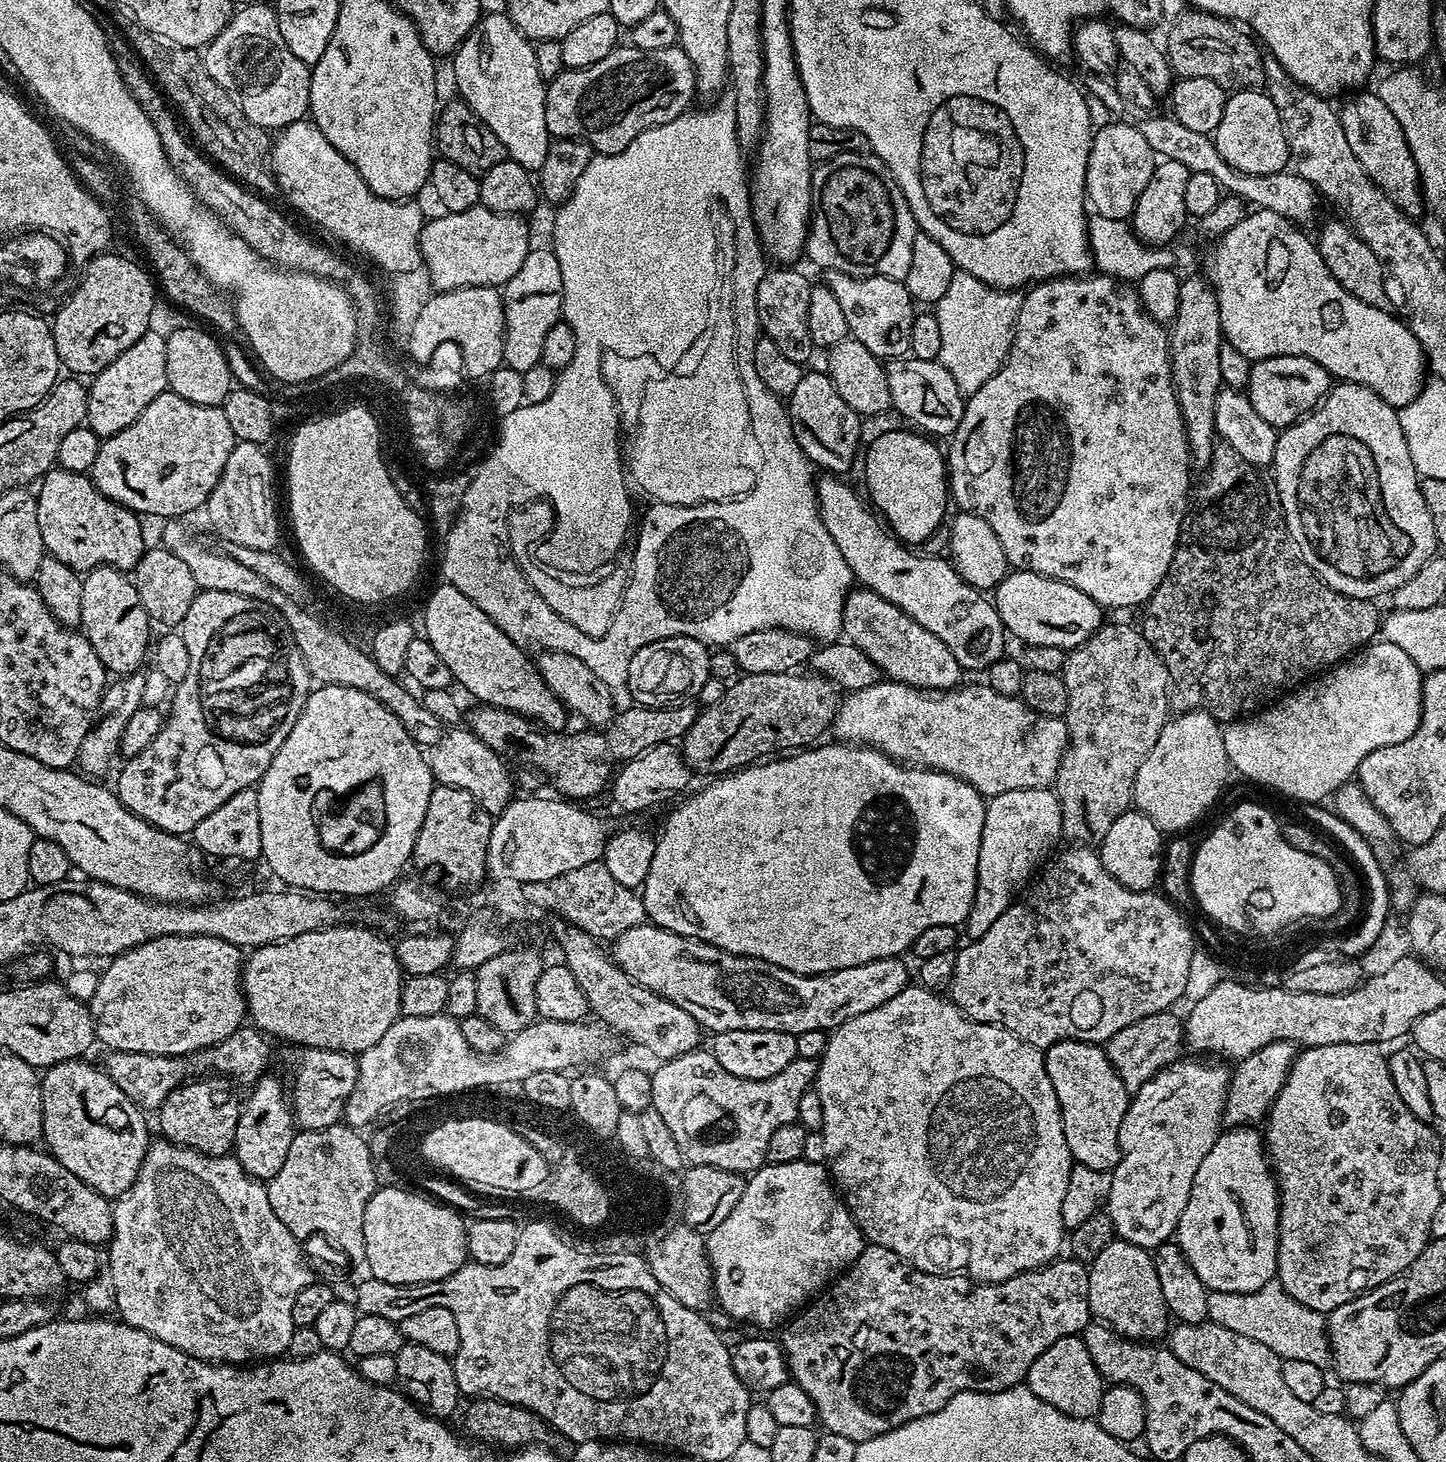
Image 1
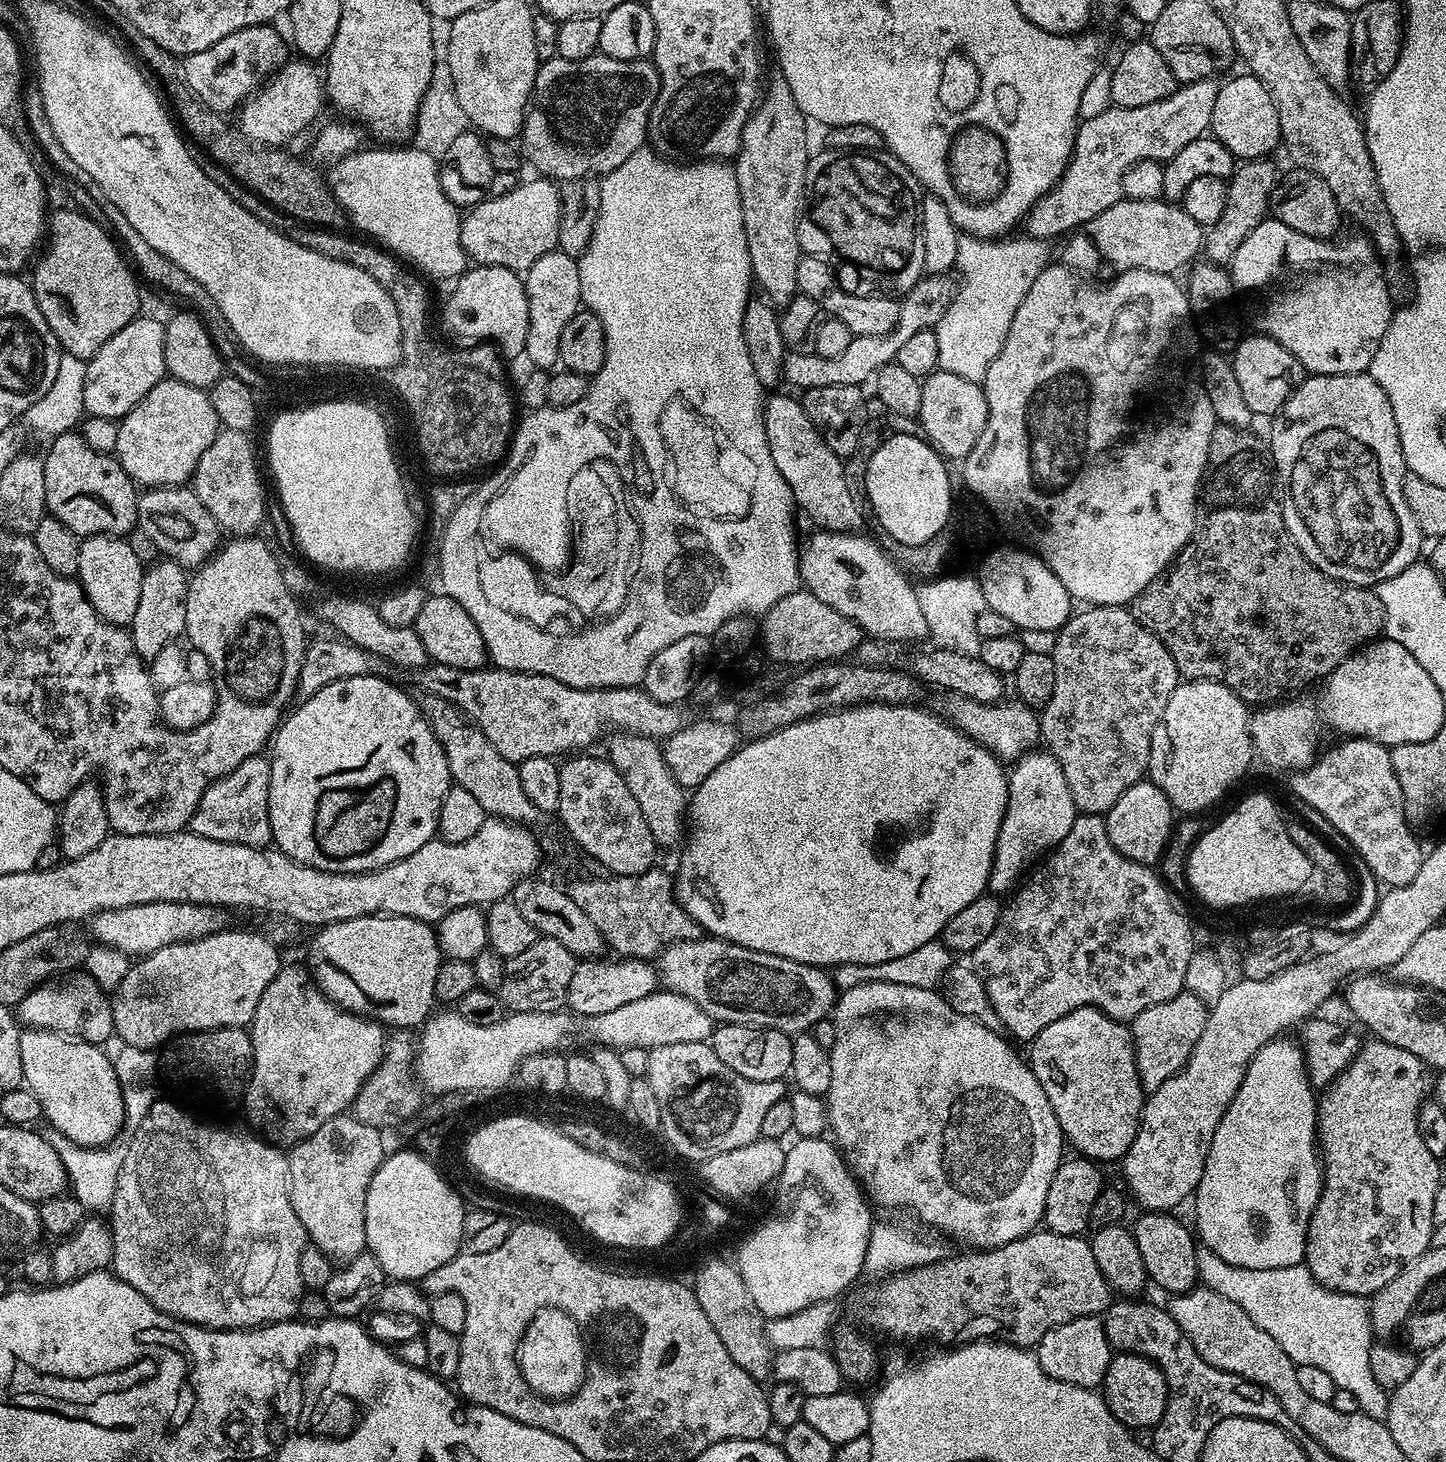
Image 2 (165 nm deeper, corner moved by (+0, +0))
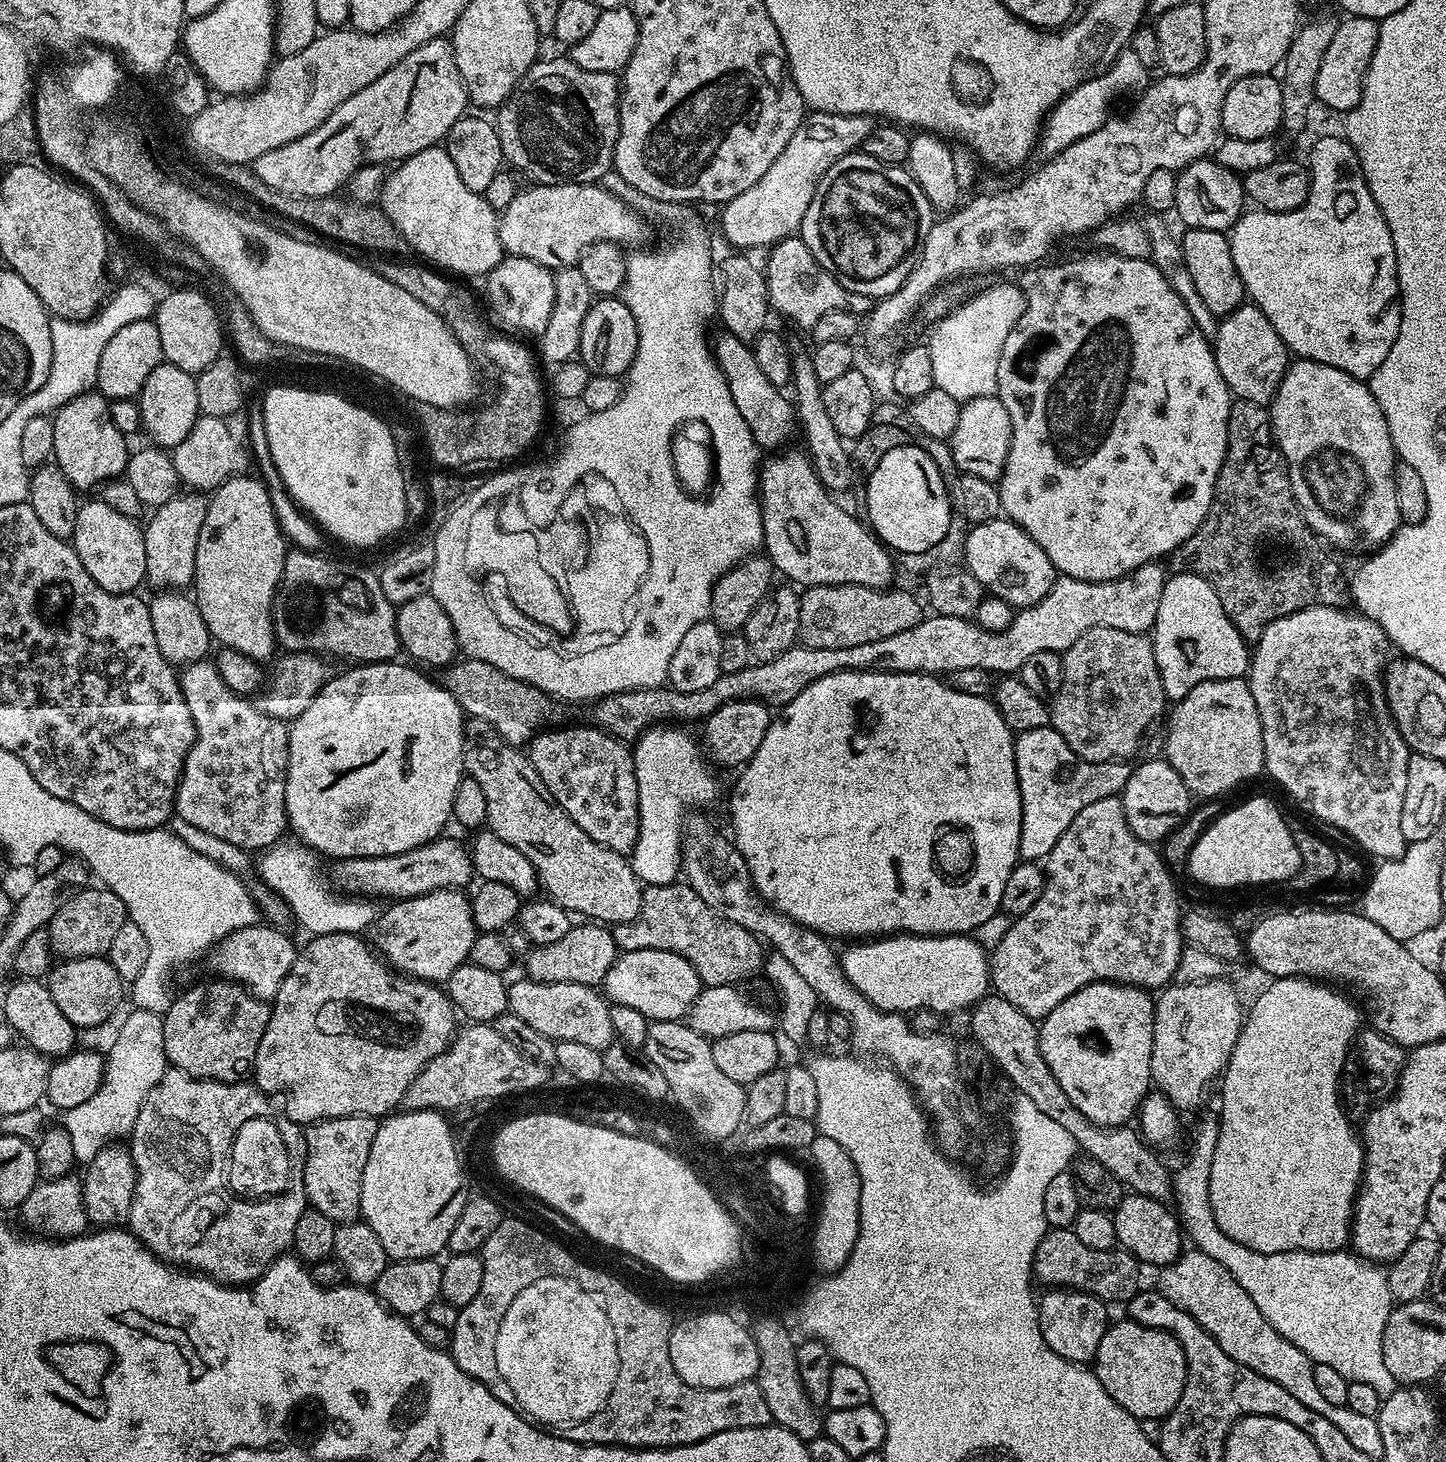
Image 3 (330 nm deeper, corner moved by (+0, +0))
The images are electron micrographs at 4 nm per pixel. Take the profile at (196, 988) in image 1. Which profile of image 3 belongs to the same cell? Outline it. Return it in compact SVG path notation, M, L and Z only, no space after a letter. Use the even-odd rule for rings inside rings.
M257 922L237 932L231 932L215 948L207 953L206 961L217 977L235 980L259 1000L270 1002L278 994L278 986L294 966L298 944L295 944L284 932L271 928L268 924Z

